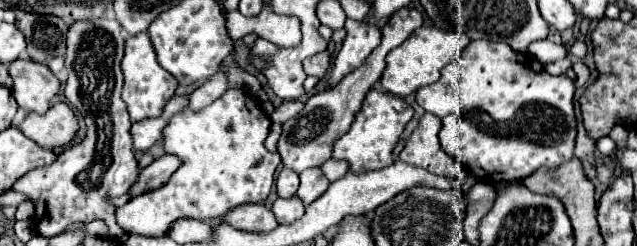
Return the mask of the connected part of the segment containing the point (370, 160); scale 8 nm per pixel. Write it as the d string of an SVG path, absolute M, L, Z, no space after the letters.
M368 90L368 94L364 96L360 114L354 118L350 130L338 138L338 142L334 144L334 160L344 160L350 166L350 172L360 174L360 172L368 172L368 170L380 170L386 168L390 164L394 164L394 148L404 132L406 122L410 122L410 118L414 116L414 108L410 104L406 104L402 98L392 96L390 92L384 90Z

